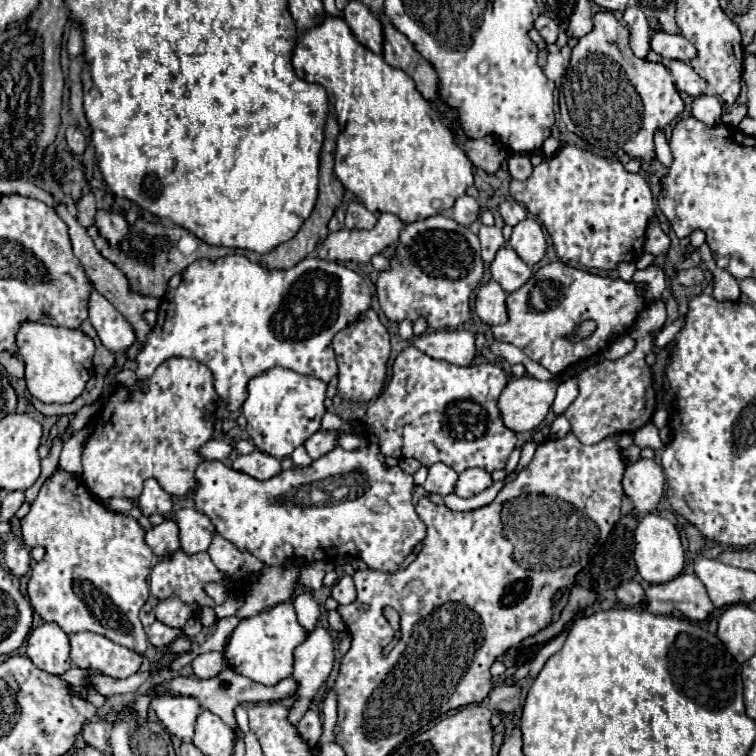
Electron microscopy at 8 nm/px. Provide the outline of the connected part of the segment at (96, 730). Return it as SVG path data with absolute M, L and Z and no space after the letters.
M98 718L90 720L90 723L84 724L82 728L82 736L87 744L100 750L100 752L106 752L108 750L108 738L106 738L106 724L100 722Z

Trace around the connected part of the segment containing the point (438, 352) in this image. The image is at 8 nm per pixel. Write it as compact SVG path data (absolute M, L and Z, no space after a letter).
M462 328L422 334L418 338L412 338L410 344L420 348L430 358L446 360L456 366L468 366L476 358L474 334L470 334L468 330L462 330Z

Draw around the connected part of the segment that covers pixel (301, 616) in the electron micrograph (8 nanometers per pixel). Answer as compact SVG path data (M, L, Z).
M302 592L300 596L296 596L294 608L296 608L296 614L298 614L298 624L306 630L306 634L310 634L316 628L316 622L318 622L318 616L320 616L318 604L314 602L312 594Z

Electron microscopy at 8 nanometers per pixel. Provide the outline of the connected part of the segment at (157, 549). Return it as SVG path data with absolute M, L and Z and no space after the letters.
M168 518L162 524L154 526L152 530L146 532L146 544L152 548L156 556L170 556L170 552L180 550L180 538L178 538L178 524Z

